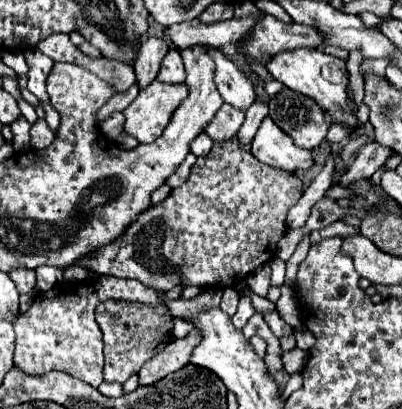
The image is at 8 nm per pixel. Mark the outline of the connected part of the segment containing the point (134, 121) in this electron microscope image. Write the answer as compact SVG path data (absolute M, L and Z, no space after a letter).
M154 81L142 87L138 97L124 109L124 133L136 137L140 143L156 141L184 95L188 95L184 83L168 85Z

